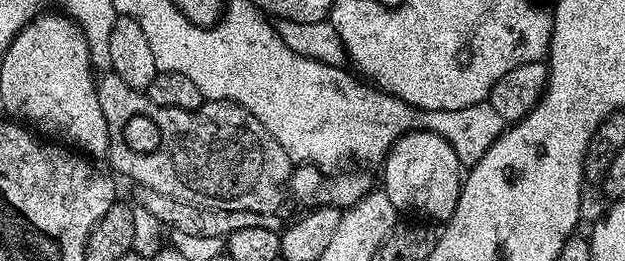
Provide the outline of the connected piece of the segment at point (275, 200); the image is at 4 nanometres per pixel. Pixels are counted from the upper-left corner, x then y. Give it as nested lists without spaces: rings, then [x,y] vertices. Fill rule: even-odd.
[[[114,72],[104,73],[97,85],[101,112],[105,112],[109,128],[109,148],[105,158],[106,161],[111,161],[110,169],[116,175],[124,174],[125,177],[132,178],[135,186],[153,188],[153,192],[161,192],[161,196],[169,196],[173,200],[181,200],[191,206],[204,206],[210,210],[252,210],[258,214],[274,214],[280,209],[278,206],[283,202],[283,194],[285,198],[284,187],[288,185],[293,169],[291,157],[285,152],[285,148],[281,148],[281,144],[277,144],[277,140],[273,140],[265,124],[244,106],[239,106],[236,102],[210,100],[204,101],[199,110],[158,106],[150,101],[144,91],[129,88],[129,84],[125,84],[125,80],[121,80],[121,76]],[[138,114],[149,116],[153,124],[161,128],[161,144],[157,144],[155,150],[134,150],[123,141],[123,125]]]

